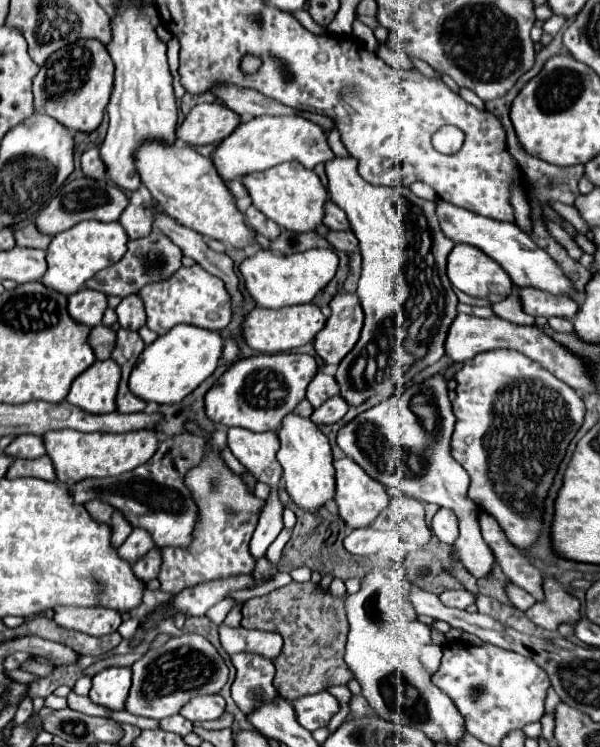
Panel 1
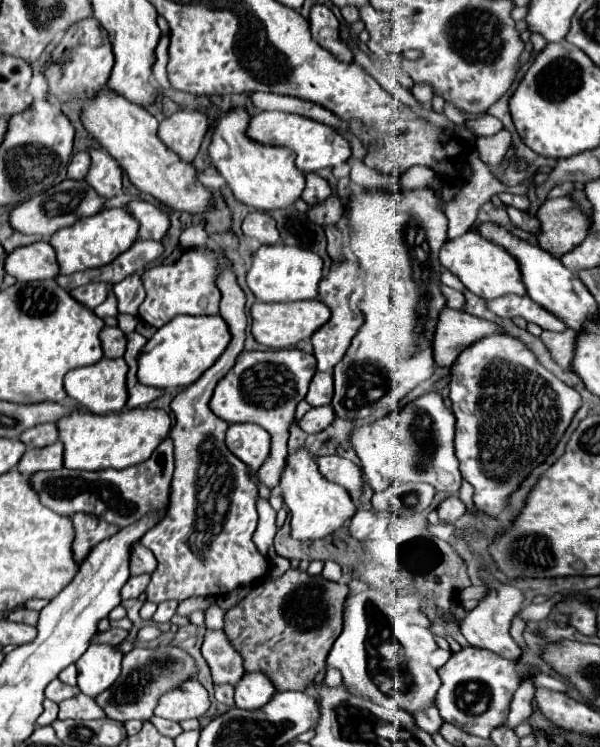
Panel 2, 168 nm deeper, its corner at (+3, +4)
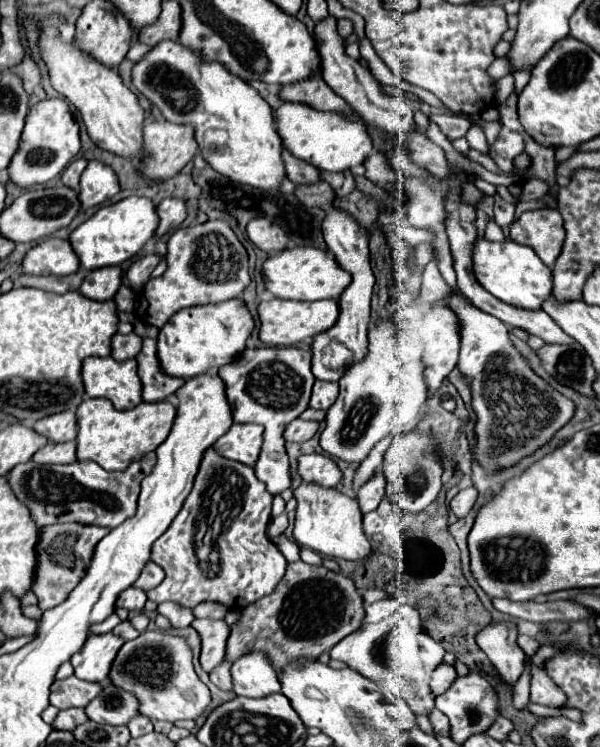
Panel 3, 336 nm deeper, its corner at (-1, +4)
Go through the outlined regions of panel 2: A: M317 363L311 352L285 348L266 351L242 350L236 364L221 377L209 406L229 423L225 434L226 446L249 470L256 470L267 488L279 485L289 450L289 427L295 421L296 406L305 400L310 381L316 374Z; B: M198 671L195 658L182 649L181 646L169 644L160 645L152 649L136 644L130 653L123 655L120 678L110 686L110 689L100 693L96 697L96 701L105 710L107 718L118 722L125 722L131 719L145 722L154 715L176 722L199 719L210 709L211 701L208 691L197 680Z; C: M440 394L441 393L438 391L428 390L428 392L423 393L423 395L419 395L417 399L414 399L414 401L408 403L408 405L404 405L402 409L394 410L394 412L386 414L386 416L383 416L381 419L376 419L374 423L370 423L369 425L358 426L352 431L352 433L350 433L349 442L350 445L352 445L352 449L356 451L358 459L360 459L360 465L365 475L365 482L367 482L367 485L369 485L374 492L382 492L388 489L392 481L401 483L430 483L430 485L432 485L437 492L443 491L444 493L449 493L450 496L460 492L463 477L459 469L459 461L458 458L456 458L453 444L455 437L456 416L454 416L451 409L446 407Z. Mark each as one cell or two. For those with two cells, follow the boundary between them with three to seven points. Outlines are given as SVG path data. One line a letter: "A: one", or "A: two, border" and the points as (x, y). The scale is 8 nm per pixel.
A: two, border (229, 424), (233, 422), (255, 422), (269, 434), (269, 454), (261, 467), (256, 470)
B: two, border (196, 680), (187, 680), (180, 686), (164, 693), (158, 699), (153, 711), (154, 714)
C: one

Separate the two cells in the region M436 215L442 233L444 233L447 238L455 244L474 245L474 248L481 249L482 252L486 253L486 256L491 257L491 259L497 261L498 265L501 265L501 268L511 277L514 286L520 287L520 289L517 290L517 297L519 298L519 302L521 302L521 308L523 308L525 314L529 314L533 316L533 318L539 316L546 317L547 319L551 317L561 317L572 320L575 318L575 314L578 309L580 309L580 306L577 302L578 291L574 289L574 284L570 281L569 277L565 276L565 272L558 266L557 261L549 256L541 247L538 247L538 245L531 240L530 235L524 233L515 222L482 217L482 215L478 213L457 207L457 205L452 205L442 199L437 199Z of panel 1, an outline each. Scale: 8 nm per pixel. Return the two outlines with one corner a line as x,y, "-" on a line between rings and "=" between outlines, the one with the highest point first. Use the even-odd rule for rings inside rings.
437,199
436,215
442,229
442,233
455,244
474,245
481,249
486,256
491,257
501,265
509,274
514,286
540,289
549,295
564,296
577,300
578,291
565,272
558,266
557,261
546,253
541,247
531,240
530,235
524,233
515,222
500,221
490,217
482,217
468,209
457,207
442,199
=
530,287
517,290
517,297
525,314
536,317
561,317
567,320
575,318
580,306
577,300
564,296
549,295
540,289

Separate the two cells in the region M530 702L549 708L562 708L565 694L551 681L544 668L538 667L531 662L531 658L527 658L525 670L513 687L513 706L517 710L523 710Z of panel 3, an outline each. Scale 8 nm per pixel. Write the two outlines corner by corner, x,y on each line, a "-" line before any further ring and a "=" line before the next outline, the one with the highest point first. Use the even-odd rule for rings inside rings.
531,658
525,659
525,670
513,687
513,706
517,710
527,708
527,705
531,702
529,701
529,680
531,677
529,672
530,662
=
530,662
529,672
531,676
529,680
529,701
549,708
562,708
565,703
565,694
554,681
551,681
551,677
546,674
544,668

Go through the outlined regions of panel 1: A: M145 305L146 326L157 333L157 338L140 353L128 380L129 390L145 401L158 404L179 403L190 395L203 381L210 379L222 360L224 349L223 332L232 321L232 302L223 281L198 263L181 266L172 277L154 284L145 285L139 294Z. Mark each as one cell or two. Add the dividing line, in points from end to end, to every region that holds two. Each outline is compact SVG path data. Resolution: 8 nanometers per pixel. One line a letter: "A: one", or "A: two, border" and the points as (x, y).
A: two, border (222, 333), (181, 322), (158, 336)

